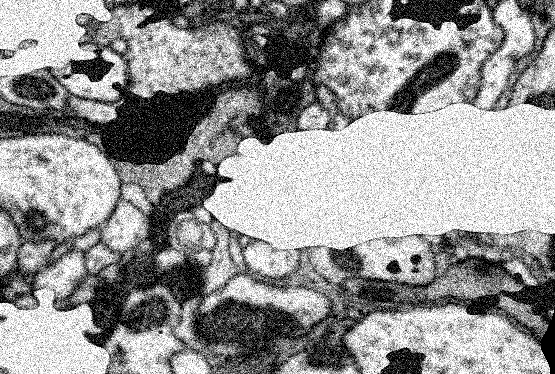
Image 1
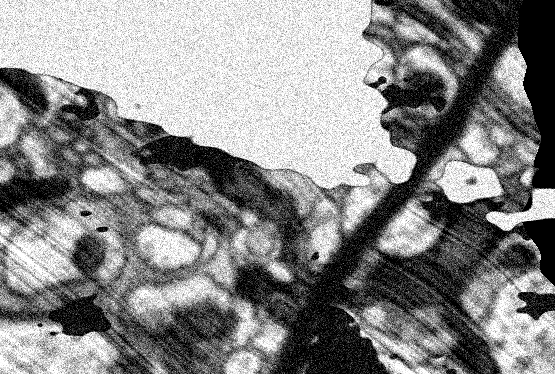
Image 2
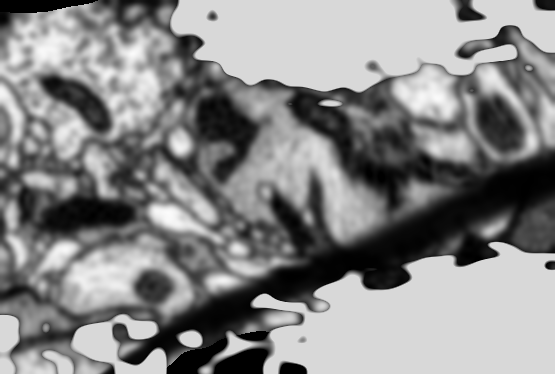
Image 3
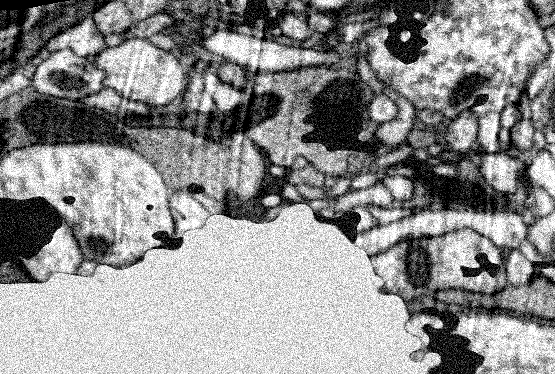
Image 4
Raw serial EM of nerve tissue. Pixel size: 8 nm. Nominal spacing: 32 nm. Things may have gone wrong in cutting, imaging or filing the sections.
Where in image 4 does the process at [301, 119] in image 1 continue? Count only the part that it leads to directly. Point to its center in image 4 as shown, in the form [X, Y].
[381, 110]

